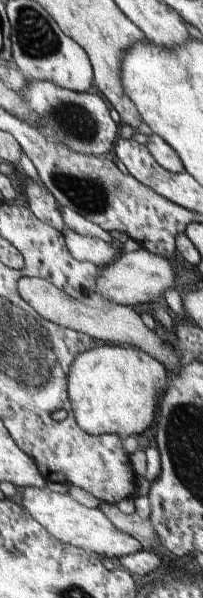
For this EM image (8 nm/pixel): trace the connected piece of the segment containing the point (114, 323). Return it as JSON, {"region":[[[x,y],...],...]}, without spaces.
{"region":[[[21,277],[16,290],[19,290],[20,298],[23,298],[24,302],[27,302],[40,317],[56,325],[73,329],[107,344],[128,344],[128,346],[140,348],[150,354],[152,358],[156,358],[164,367],[166,366],[171,371],[170,375],[181,365],[181,358],[176,350],[172,346],[164,344],[155,331],[150,331],[150,328],[142,322],[141,314],[130,306],[106,300],[97,292],[87,294],[83,298],[72,298],[70,294],[59,290],[50,282],[39,277]]]}

